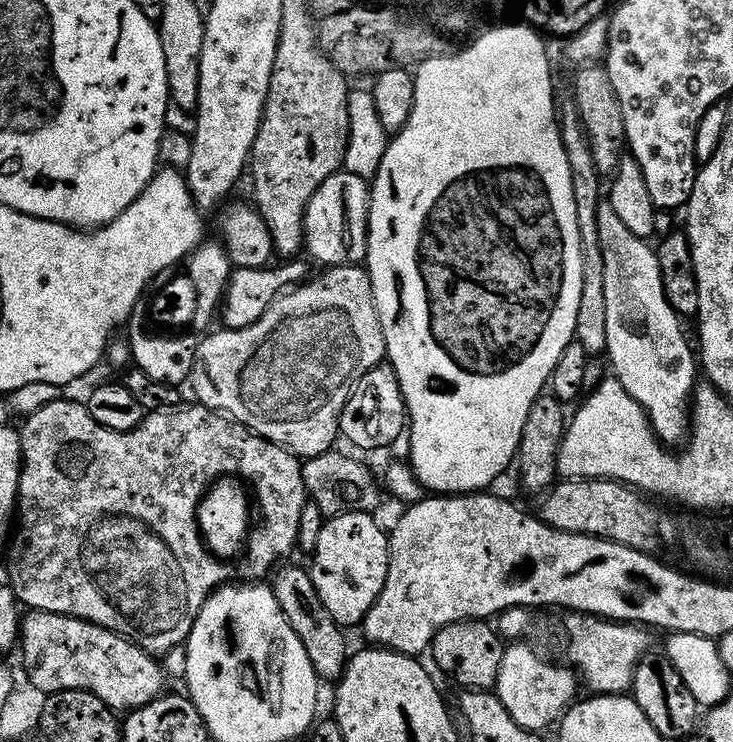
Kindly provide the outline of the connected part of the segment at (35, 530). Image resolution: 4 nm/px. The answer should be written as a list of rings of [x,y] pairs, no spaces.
[[[63,398],[52,400],[46,406],[42,406],[42,410],[34,410],[23,417],[24,425],[19,425],[18,428],[20,433],[20,487],[18,489],[20,529],[17,532],[15,529],[11,533],[10,543],[7,545],[9,548],[6,583],[25,609],[37,612],[57,612],[76,616],[80,620],[89,620],[106,630],[133,640],[139,648],[153,654],[165,654],[172,647],[183,645],[188,639],[188,631],[194,626],[196,613],[201,603],[210,595],[208,584],[216,586],[225,579],[222,566],[224,564],[208,551],[197,529],[196,505],[199,504],[201,496],[208,491],[210,482],[217,478],[227,477],[235,468],[240,471],[239,479],[246,482],[247,487],[254,493],[255,503],[256,500],[260,503],[260,525],[257,528],[255,525],[251,529],[246,547],[242,552],[242,556],[245,556],[243,579],[248,582],[263,581],[281,561],[288,558],[283,558],[283,556],[294,552],[298,538],[298,518],[297,516],[280,516],[280,514],[296,506],[296,500],[294,500],[296,476],[302,476],[301,457],[295,456],[280,444],[270,442],[265,436],[249,432],[245,424],[240,424],[231,416],[225,416],[224,413],[216,411],[215,408],[208,408],[199,402],[191,403],[181,402],[157,412],[147,413],[141,424],[125,432],[110,430],[106,426],[96,424],[81,401],[79,404],[76,400],[63,400]]]

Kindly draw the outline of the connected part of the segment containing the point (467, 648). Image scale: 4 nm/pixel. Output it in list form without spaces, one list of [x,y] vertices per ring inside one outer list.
[[[459,620],[453,624],[442,626],[438,634],[434,634],[430,645],[432,660],[464,690],[488,690],[498,678],[506,644],[499,631],[491,628],[488,620]]]

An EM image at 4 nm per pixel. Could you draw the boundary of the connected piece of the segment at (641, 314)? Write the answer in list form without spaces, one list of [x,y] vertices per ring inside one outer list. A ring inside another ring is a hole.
[[[602,202],[597,207],[598,238],[602,248],[602,262],[606,268],[606,357],[612,363],[611,375],[616,378],[630,398],[643,406],[652,429],[665,445],[672,446],[686,434],[686,409],[693,395],[698,377],[698,360],[694,348],[688,345],[680,329],[681,317],[670,306],[662,286],[662,274],[658,266],[656,249],[647,239],[630,234],[630,230],[618,218],[608,212],[610,205]]]

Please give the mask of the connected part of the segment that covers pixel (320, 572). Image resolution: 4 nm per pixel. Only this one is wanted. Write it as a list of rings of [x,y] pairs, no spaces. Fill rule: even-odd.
[[[347,512],[327,517],[318,534],[316,550],[310,556],[310,575],[322,606],[341,626],[359,625],[386,582],[388,532],[380,528],[381,521],[369,513]]]

